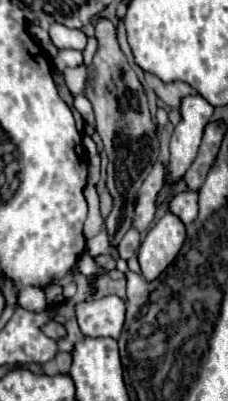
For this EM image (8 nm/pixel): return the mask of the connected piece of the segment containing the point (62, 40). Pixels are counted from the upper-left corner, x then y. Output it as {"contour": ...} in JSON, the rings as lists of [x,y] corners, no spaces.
{"contour":[[[59,23],[49,27],[49,35],[51,35],[53,43],[59,49],[77,49],[77,51],[83,51],[85,45],[87,45],[87,35],[81,29],[69,29],[69,27],[59,25]]]}

